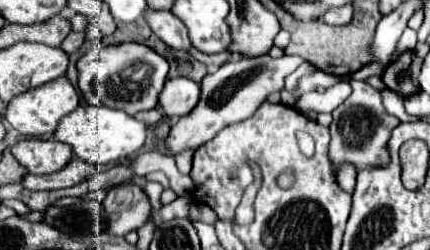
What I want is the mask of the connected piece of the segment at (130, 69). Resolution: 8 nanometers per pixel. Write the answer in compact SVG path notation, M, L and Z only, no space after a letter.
M99 41L77 61L77 85L81 95L91 105L105 105L125 113L139 113L157 107L157 97L167 79L169 65L147 45L119 43L101 45Z

